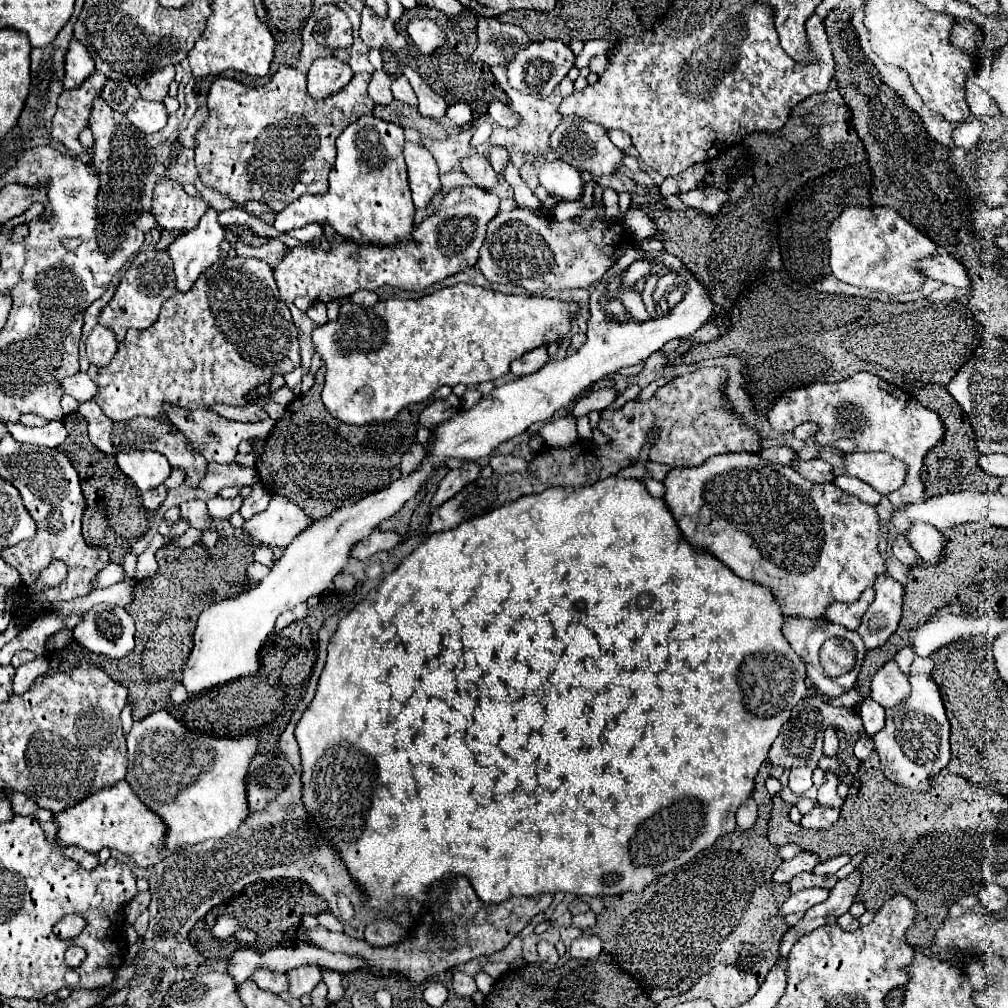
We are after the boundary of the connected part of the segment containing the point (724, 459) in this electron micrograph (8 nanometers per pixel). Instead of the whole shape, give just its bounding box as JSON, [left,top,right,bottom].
[664,453,886,619]

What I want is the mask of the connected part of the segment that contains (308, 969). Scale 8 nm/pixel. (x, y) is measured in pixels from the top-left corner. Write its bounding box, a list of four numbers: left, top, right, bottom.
[288,965,322,997]

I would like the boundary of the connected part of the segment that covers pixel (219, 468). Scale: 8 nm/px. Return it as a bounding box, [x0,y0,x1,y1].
[198,462,259,495]

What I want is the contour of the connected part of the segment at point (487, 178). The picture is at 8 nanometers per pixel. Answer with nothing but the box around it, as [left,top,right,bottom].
[462,155,498,189]

